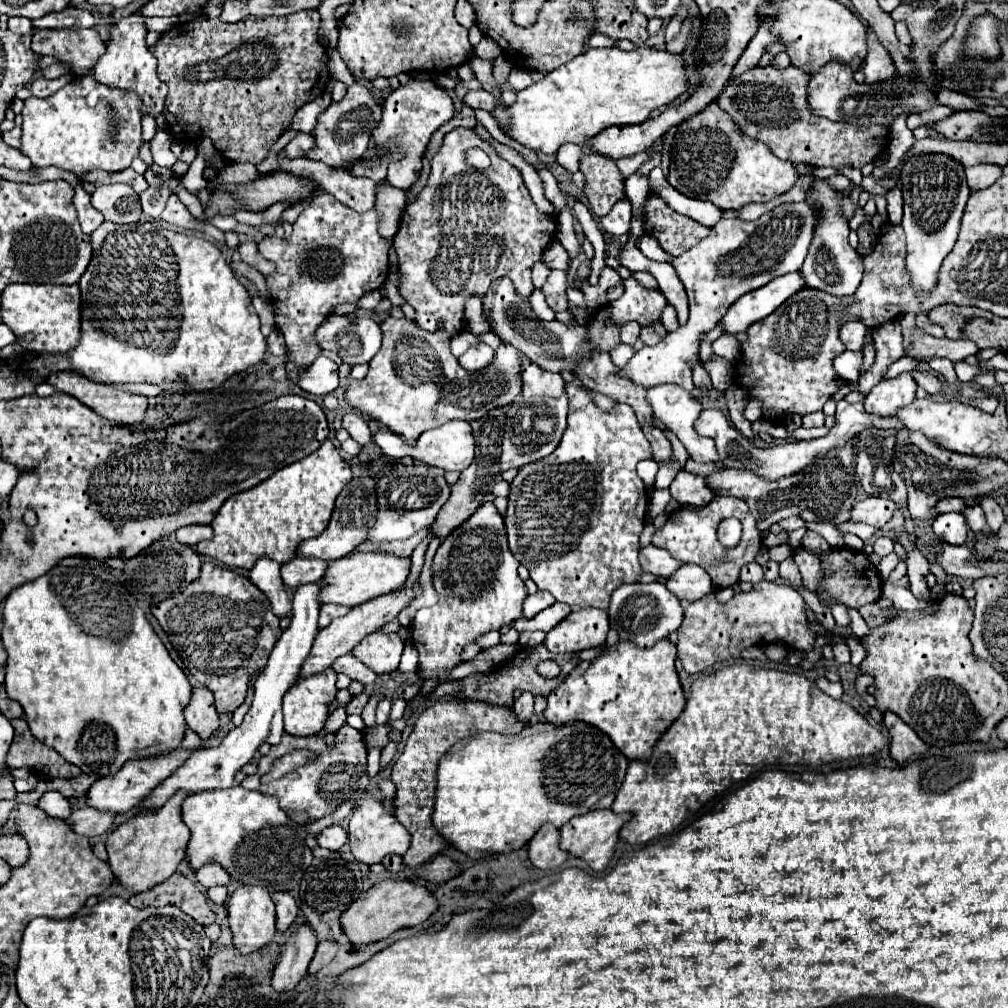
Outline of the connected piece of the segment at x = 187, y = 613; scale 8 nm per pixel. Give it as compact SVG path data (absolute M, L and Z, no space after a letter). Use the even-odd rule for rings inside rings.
M213 562L203 564L199 580L193 580L183 594L163 600L159 604L153 604L151 612L159 620L161 628L167 632L185 668L197 678L199 684L213 690L215 706L219 714L225 714L225 712L233 714L245 702L249 676L267 664L267 658L275 642L279 640L279 634L283 632L279 626L279 616L273 614L265 594L259 592L245 576L229 568L221 568Z

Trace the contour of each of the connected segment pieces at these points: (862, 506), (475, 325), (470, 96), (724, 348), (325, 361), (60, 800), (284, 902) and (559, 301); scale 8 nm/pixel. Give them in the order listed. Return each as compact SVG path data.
M873 496L859 500L851 508L849 522L865 522L865 524L871 524L875 530L881 530L885 522L891 518L893 506L895 506L893 502L887 502L883 498L873 498Z
M479 298L467 300L465 322L467 322L465 328L471 330L477 336L485 334L485 332L491 332L491 320L487 320L487 316L483 316L483 304L479 302Z
M479 88L479 90L471 90L471 92L467 92L465 94L465 100L463 100L465 104L469 104L471 108L483 108L483 110L495 110L495 106L497 106L497 96L493 96L493 94L489 94L487 90L483 90L483 88Z
M723 334L715 342L711 342L711 348L717 356L721 356L729 362L737 362L739 356L741 356L741 344L737 342L735 336L729 336L729 334Z
M319 356L305 372L301 372L299 376L299 386L311 394L317 396L325 396L329 392L333 392L339 386L339 372L337 372L337 364L327 358L327 356Z
M45 792L37 802L37 806L55 818L67 818L71 814L69 802L57 792Z
M275 892L273 902L277 908L277 930L285 932L295 922L299 914L299 906L289 892Z
M553 270L547 278L547 282L543 284L543 294L547 296L547 302L549 306L555 310L555 312L561 312L561 310L567 310L569 306L569 300L567 300L567 286L571 286L573 280L569 278L567 272L563 270Z

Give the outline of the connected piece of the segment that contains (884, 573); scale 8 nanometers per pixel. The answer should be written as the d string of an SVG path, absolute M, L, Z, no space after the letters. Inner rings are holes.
M894 552L882 557L879 566L877 567L877 571L879 572L879 577L883 583L899 562L899 557Z

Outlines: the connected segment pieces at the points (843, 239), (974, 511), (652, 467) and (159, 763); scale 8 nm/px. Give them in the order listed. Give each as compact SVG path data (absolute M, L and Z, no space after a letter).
M793 164L795 172L799 176L809 176L813 180L811 190L807 192L805 200L815 208L817 214L817 226L813 232L813 240L807 252L807 258L801 266L801 274L803 280L809 288L817 288L817 290L825 290L833 296L847 296L853 294L853 290L859 286L861 278L863 278L863 262L861 256L849 246L847 236L849 236L849 224L843 210L843 194L833 190L833 186L827 180L819 180L813 172L815 168L811 168L809 164Z
M973 504L973 506L969 506L967 510L963 510L963 516L965 516L969 528L971 528L975 534L983 532L987 520L985 520L985 514L983 514L983 510L981 510L979 504Z
M641 460L637 464L637 472L639 472L641 480L645 482L645 486L653 486L653 480L655 480L657 470L659 470L659 466L653 460Z
M175 748L167 754L157 754L157 756L149 756L149 758L139 758L139 760L129 760L123 764L123 768L113 774L113 776L103 776L101 780L97 780L89 792L87 792L87 804L95 806L99 810L109 810L113 814L123 814L129 812L133 808L139 806L139 802L145 800L147 794L153 792L155 786L159 786L165 778L169 778L169 774L173 774L179 766L183 766L183 762L193 754L195 750L189 748Z

